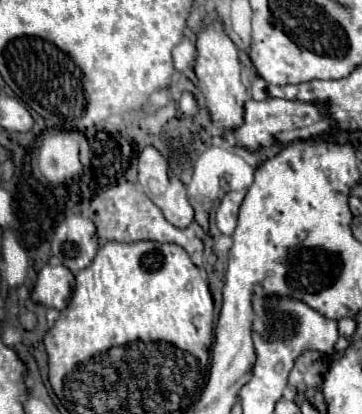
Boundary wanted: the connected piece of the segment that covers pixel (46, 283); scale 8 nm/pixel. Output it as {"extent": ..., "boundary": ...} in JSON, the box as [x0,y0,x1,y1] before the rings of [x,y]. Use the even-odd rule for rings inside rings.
{"extent":[33,264,75,310],"boundary":[[[45,264],[43,270],[39,272],[39,278],[33,290],[33,300],[49,308],[63,310],[71,300],[73,284],[75,284],[75,276],[71,274],[71,270],[67,270],[61,264],[59,266]]]}

